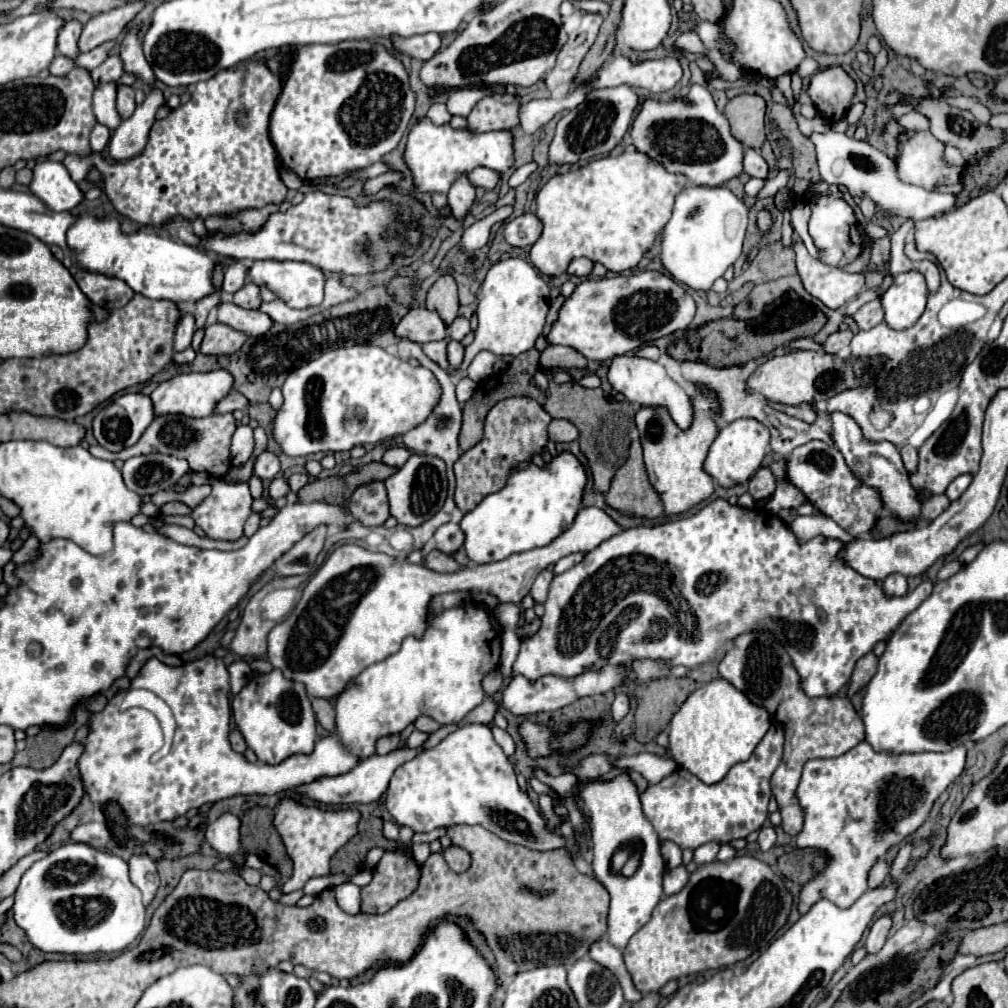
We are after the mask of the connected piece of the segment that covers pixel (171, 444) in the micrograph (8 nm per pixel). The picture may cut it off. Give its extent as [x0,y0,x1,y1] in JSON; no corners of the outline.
[120,414,236,478]

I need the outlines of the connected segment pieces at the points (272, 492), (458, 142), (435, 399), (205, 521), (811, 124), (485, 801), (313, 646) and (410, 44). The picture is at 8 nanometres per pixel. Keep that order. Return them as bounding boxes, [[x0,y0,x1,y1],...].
[[268,478,290,500],[404,118,514,210],[274,344,440,456],[192,480,252,540],[792,104,830,136],[386,724,580,856],[266,508,620,698],[392,34,440,60]]

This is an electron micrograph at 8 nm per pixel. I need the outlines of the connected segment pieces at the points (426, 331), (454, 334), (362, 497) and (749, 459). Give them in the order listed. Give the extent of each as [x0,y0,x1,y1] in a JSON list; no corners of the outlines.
[[392,308,446,344],[448,316,472,342],[348,482,390,526],[704,420,770,488]]

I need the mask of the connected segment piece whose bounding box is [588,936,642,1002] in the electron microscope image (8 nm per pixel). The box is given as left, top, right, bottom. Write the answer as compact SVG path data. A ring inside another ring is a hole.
M602 936L600 940L596 940L594 944L590 944L588 948L588 956L602 964L604 968L608 968L618 980L620 980L620 986L624 990L624 998L630 1000L630 1002L636 1002L642 998L642 994L634 988L632 984L632 978L624 966L624 960L622 960L622 952L618 948L614 948L612 944L608 944L608 940Z

